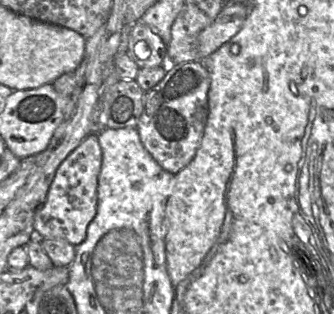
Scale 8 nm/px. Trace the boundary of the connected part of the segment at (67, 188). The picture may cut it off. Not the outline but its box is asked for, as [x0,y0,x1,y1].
[34,135,102,247]

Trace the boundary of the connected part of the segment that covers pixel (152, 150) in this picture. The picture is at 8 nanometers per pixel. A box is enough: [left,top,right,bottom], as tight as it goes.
[136,61,210,174]

